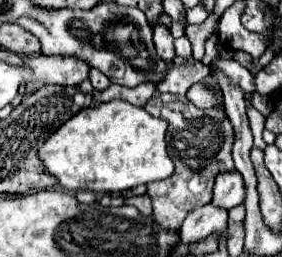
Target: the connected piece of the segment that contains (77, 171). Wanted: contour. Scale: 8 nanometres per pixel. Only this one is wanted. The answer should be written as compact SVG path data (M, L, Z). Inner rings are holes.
M109 101L97 107L85 107L79 115L73 115L71 121L63 123L59 131L51 133L49 139L39 147L39 159L47 171L57 179L63 189L69 191L93 191L93 193L115 193L127 191L137 185L165 179L173 173L173 161L165 149L165 131L167 121L149 115L145 109L139 109L127 101Z

